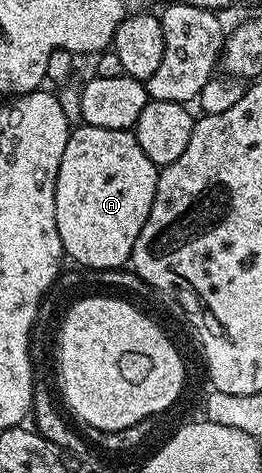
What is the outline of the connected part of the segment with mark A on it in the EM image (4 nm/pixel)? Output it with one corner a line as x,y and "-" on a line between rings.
87,123
77,127
67,138
55,186
61,246
64,255
81,268
124,268
132,261
135,238
151,214
159,168
143,154
132,131
103,130
103,126

